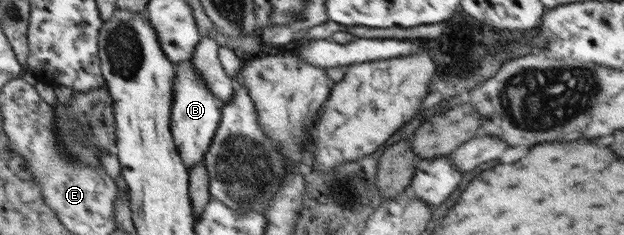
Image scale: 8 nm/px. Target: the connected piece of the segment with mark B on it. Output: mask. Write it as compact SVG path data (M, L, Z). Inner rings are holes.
M176 64L170 131L177 151L188 170L204 161L204 155L215 138L215 133L218 132L221 110L221 101L208 91L192 64Z

